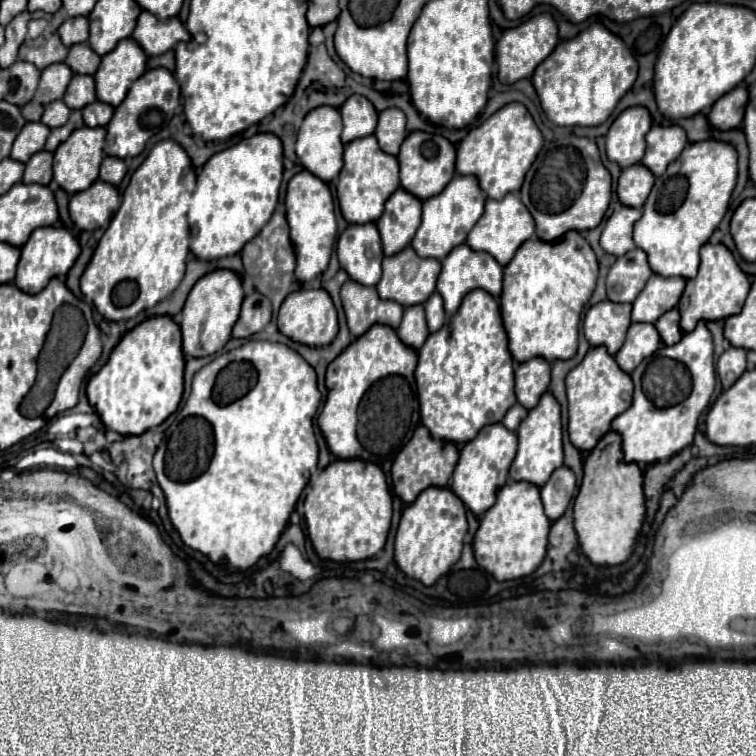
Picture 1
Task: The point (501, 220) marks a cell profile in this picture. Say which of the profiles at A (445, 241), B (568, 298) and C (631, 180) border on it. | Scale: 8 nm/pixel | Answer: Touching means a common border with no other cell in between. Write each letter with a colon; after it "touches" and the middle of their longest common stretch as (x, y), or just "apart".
A: touches (477, 220)
B: touches (517, 250)
C: apart

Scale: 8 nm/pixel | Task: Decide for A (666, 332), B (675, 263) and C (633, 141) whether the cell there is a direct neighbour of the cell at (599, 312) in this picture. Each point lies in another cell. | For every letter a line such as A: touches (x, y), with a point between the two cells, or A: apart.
A: apart
B: apart
C: apart

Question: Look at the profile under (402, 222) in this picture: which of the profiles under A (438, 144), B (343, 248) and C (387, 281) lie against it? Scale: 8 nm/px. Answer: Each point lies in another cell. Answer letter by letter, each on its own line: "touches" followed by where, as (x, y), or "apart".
A: touches (411, 193)
B: touches (380, 238)
C: touches (398, 251)

